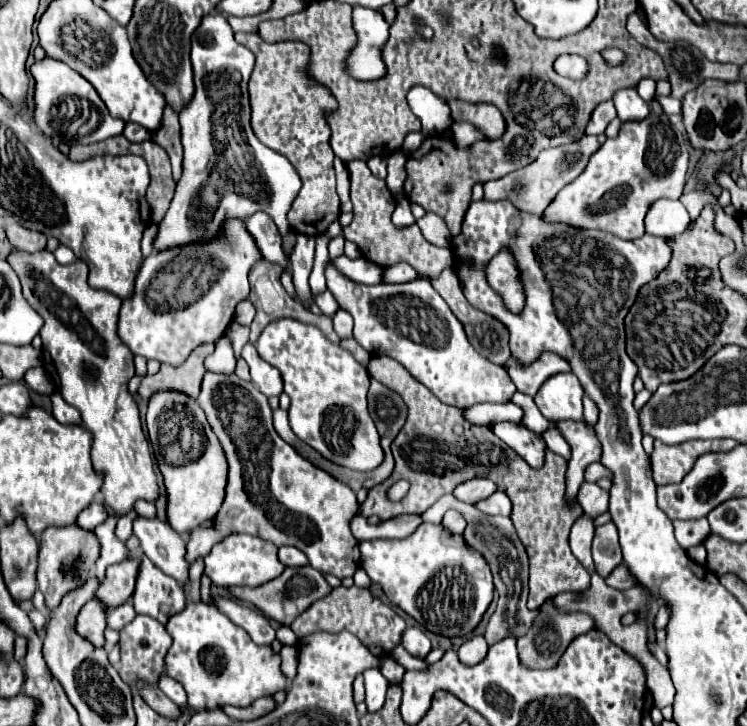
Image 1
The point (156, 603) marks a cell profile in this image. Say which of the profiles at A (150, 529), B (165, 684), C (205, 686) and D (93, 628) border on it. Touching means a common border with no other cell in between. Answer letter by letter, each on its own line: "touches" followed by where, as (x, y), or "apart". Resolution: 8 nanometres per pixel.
A: touches (160, 569)
B: apart
C: touches (176, 613)
D: apart

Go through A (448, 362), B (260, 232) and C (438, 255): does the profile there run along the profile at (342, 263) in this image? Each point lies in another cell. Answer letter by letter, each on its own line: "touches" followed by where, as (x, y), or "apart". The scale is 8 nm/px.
A: touches (353, 279)
B: apart
C: touches (373, 261)

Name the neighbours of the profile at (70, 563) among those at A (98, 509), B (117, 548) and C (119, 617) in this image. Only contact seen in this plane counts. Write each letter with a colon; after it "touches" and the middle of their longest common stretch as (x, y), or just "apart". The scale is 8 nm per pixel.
A: touches (83, 527)
B: touches (99, 553)
C: apart

